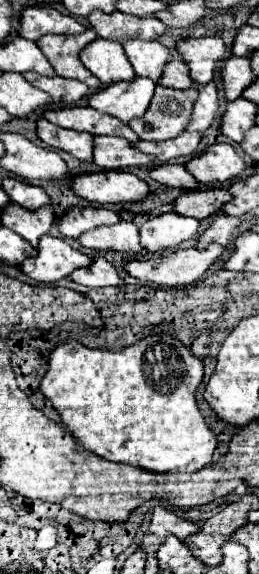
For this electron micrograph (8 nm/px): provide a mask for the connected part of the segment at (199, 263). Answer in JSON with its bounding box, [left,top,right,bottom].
[124,244,224,288]

